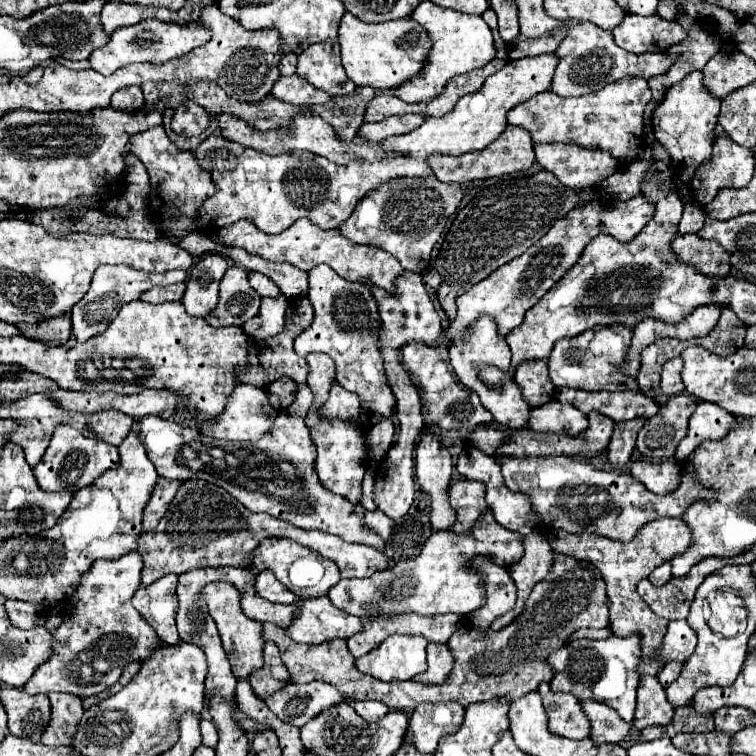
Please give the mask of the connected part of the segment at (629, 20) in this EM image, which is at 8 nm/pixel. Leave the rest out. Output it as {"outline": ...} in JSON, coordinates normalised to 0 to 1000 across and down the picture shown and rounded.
{"outline":[[[829,17],[808,44],[813,57],[835,70],[851,70],[864,62],[877,67],[909,52],[909,41],[896,28],[880,28],[872,20],[845,22]]]}

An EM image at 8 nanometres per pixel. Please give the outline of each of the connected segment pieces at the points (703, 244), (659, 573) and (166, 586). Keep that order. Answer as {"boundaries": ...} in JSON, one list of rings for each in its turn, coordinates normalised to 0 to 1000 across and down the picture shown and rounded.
{"boundaries":[[[[898,311],[890,319],[890,329],[901,345],[914,348],[922,358],[940,366],[962,366],[967,358],[964,337],[948,319],[935,319],[925,311]]],[[[882,742],[882,745],[877,745],[874,750],[869,750],[864,758],[861,758],[861,771],[866,771],[866,774],[877,774],[877,771],[882,771],[888,766],[888,745]]],[[[226,758],[194,776],[184,776],[181,784],[176,787],[179,806],[205,832],[208,843],[224,853],[237,851],[231,829],[231,811],[234,811],[231,776],[234,776],[234,761]]]]}

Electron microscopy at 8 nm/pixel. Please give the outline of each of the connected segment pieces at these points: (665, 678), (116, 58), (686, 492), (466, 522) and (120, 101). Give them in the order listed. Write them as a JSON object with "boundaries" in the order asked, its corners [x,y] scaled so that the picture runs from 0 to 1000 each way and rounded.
{"boundaries":[[[[898,874],[882,877],[882,880],[877,882],[877,888],[872,890],[872,903],[874,903],[877,909],[885,909],[885,906],[898,896],[901,885],[903,885],[903,877],[898,877]]],[[[261,4],[253,15],[253,25],[242,33],[218,30],[210,25],[194,25],[194,28],[187,28],[173,36],[157,36],[147,46],[147,52],[139,62],[126,65],[120,70],[120,75],[118,75],[120,91],[126,91],[134,99],[147,99],[171,83],[192,83],[192,81],[194,83],[218,83],[224,78],[234,78],[234,75],[250,70],[258,62],[266,62],[269,57],[274,57],[279,52],[279,41],[274,36],[269,36],[269,30],[266,30],[266,12],[269,12],[269,7]]],[[[663,604],[663,620],[665,620],[665,631],[668,631],[668,642],[676,649],[687,649],[687,652],[697,652],[702,657],[705,673],[708,679],[713,679],[713,684],[718,687],[718,692],[729,700],[747,700],[753,705],[790,705],[813,716],[835,716],[843,702],[866,687],[874,684],[901,684],[906,671],[911,671],[911,665],[919,657],[940,657],[943,649],[927,644],[925,639],[919,639],[917,631],[917,612],[914,607],[903,615],[903,631],[901,631],[901,642],[896,649],[890,649],[888,655],[866,655],[861,649],[853,647],[853,642],[848,636],[843,636],[840,631],[829,628],[829,626],[803,626],[803,623],[792,623],[779,612],[755,607],[755,604]]],[[[607,634],[594,644],[594,665],[604,679],[604,689],[597,694],[597,702],[620,705],[626,692],[644,676],[639,639]]],[[[173,112],[173,115],[163,115],[157,120],[149,123],[147,128],[147,139],[157,142],[157,144],[184,144],[189,134],[189,120],[184,112]]]]}

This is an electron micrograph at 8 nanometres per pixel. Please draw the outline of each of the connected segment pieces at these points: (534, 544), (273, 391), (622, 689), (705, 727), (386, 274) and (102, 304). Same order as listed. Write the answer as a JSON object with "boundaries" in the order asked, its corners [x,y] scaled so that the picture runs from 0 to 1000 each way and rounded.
{"boundaries":[[[[716,708],[694,710],[692,721],[694,721],[694,734],[681,747],[673,750],[676,763],[679,763],[679,769],[684,774],[684,800],[676,808],[671,808],[665,816],[660,816],[660,819],[655,819],[649,824],[652,835],[665,832],[668,827],[673,827],[687,813],[687,808],[692,808],[694,792],[702,784],[702,776],[713,766],[718,766],[724,761],[724,755],[729,753],[731,729],[729,729],[721,710],[716,710]]],[[[372,499],[372,501],[364,501],[361,507],[356,507],[353,525],[356,525],[358,538],[364,538],[366,544],[377,544],[388,533],[393,515],[396,515],[396,509],[380,499]]],[[[808,840],[800,848],[782,848],[782,845],[755,848],[747,856],[731,861],[726,869],[726,880],[734,888],[729,911],[758,917],[766,927],[784,925],[792,930],[803,930],[821,946],[824,954],[835,956],[845,909],[845,890],[843,890],[845,869],[848,869],[848,856],[843,840],[835,843]]],[[[911,933],[893,935],[890,954],[880,959],[882,975],[893,975],[896,970],[938,970],[943,964],[943,946],[925,946]]],[[[396,290],[382,303],[372,306],[366,311],[353,311],[353,308],[343,306],[329,292],[313,292],[308,298],[300,298],[300,300],[290,303],[287,311],[298,324],[319,327],[332,337],[343,337],[343,340],[364,345],[364,348],[385,348],[398,358],[411,358],[417,351],[430,348],[440,358],[446,358],[448,366],[454,366],[459,372],[488,369],[496,380],[504,380],[509,385],[522,385],[520,372],[525,364],[533,361],[530,348],[512,332],[507,332],[501,327],[483,327],[483,324],[464,321],[464,319],[459,319],[459,313],[451,311],[448,303],[430,306],[430,303],[419,300],[417,295],[409,295],[406,290]]],[[[134,351],[120,372],[118,385],[112,393],[97,406],[97,443],[104,454],[115,451],[123,446],[123,440],[136,440],[142,430],[149,425],[149,419],[157,414],[157,409],[171,401],[184,396],[187,388],[205,377],[229,377],[229,374],[242,374],[247,372],[247,358],[218,358],[218,361],[194,361],[194,358],[181,358],[168,351]]]]}

